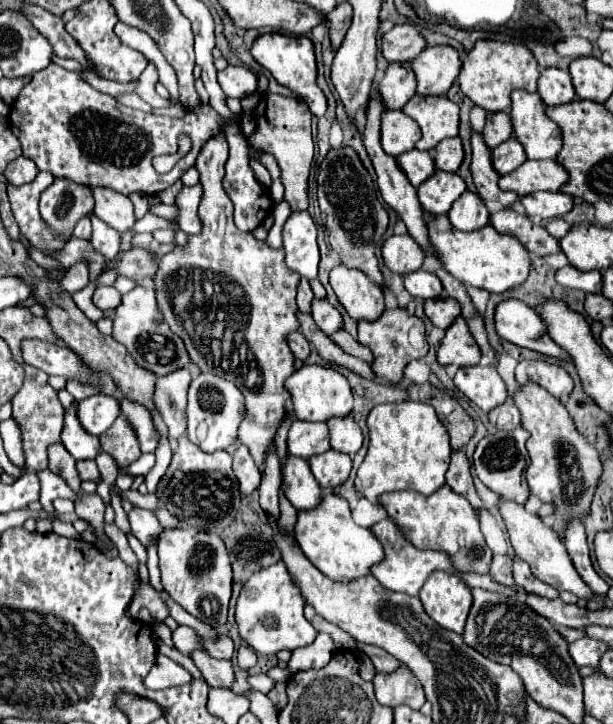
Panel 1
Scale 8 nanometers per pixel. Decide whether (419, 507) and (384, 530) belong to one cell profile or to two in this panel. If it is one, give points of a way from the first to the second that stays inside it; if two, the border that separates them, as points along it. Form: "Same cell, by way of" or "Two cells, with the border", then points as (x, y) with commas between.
Two cells, with the border (389, 517), (395, 520), (399, 529), (411, 540), (411, 543), (415, 544), (415, 547), (422, 550), (434, 549), (442, 551), (447, 555)

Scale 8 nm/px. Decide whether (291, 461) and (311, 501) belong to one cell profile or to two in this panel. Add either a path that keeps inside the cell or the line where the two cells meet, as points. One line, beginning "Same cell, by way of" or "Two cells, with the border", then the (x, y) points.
Same cell, by way of (291, 477), (298, 491)

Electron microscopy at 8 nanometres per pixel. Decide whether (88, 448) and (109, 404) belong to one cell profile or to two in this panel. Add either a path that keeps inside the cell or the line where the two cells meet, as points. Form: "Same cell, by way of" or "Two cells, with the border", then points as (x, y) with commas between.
Two cells, with the border (75, 404), (76, 418), (79, 418), (80, 426), (83, 426), (83, 429), (87, 431), (88, 434), (100, 436)

